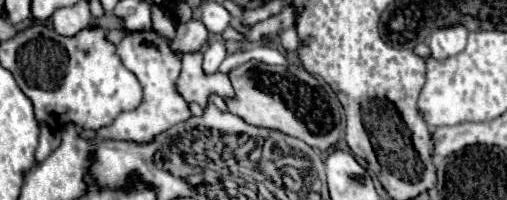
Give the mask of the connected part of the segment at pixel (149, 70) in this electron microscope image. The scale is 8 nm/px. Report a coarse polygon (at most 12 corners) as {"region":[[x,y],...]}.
{"region":[[124,30],[116,54],[144,90],[100,140],[150,144],[192,112],[182,66],[154,30]]}

